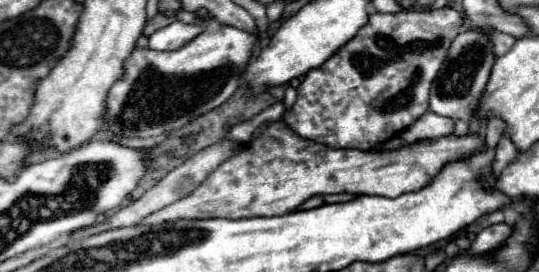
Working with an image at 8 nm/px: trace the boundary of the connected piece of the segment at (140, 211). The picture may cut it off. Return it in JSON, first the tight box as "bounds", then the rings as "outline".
{"bounds":[72,142,236,238],"outline":[[[218,142],[218,144],[212,144],[200,152],[196,152],[194,156],[190,156],[188,160],[184,160],[178,168],[174,168],[170,174],[166,174],[154,188],[150,188],[142,198],[130,202],[128,206],[120,208],[112,218],[108,218],[104,224],[94,224],[92,228],[86,228],[86,230],[80,230],[80,232],[74,232],[72,238],[82,238],[82,236],[88,236],[88,234],[96,234],[100,230],[110,230],[110,228],[122,228],[122,226],[134,226],[134,224],[140,224],[142,218],[150,216],[152,212],[188,196],[188,192],[192,192],[192,188],[196,188],[196,184],[200,184],[204,180],[204,176],[208,176],[208,172],[212,172],[212,168],[216,168],[216,164],[220,164],[220,160],[224,160],[224,156],[232,156],[232,148],[236,144],[234,142]]]}

